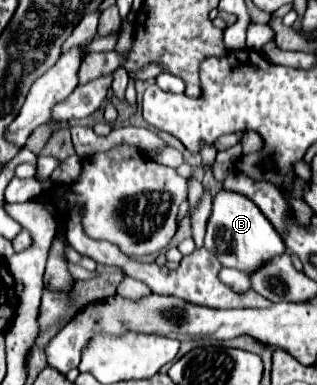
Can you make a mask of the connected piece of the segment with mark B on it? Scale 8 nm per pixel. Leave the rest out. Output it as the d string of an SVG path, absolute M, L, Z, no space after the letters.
M224 188L214 196L212 202L212 214L206 224L206 250L212 252L222 266L238 268L246 274L252 274L254 268L286 252L282 238L274 228L270 228L270 222L264 218L258 206L244 194L236 194Z

